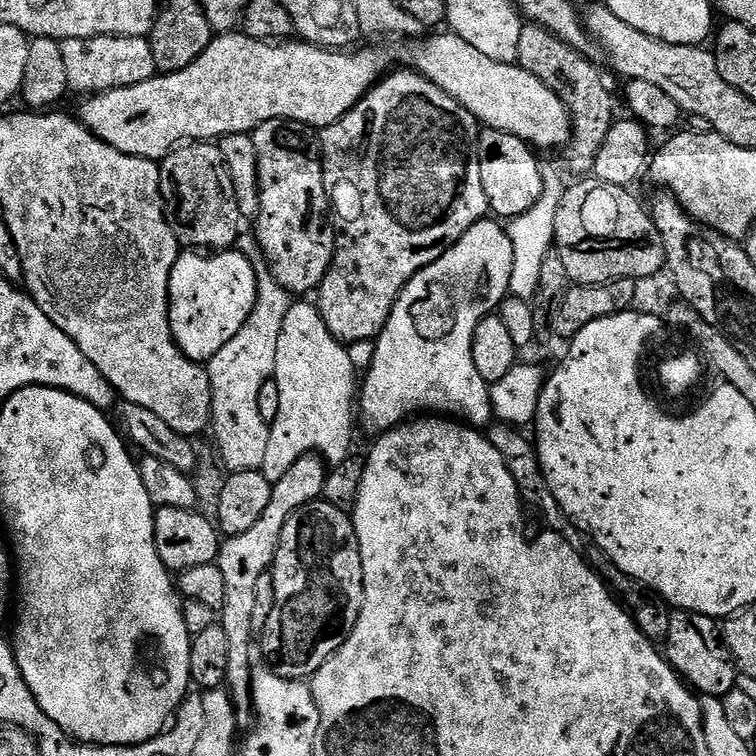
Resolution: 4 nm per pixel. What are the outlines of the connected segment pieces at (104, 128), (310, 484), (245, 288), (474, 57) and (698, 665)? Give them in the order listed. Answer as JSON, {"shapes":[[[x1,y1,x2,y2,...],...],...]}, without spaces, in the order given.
{"shapes":[[[220,34,212,39,210,46,205,52,194,61,190,67,184,68,181,72,170,72,167,74,157,74,152,79,135,84,129,88,112,88,109,92,101,94,92,94,87,97,88,100,78,111,79,119,92,131,98,139,114,146,114,150,122,150,122,154,130,154,138,158,146,158,157,162,163,161,165,156,189,142,216,142,226,136,242,136,251,134,257,128,261,128,266,122,271,120,293,120,294,123,301,126,307,126,309,129,323,130,329,128,334,122,338,122,347,112,355,108,356,103,364,96,372,85,377,83,393,67,392,56,384,48,364,48,357,56,351,56,353,53,348,50,329,50,318,48,315,44,307,42,269,42,267,40,255,40,243,34]],[[315,455,303,456,286,470,277,484,273,484,270,494,270,506,266,506,266,514,258,518,254,530,246,530,246,534,227,537,220,545,218,563,222,570,222,578,226,578,226,602,222,609,222,623,226,630,226,639,230,642,230,662,226,670,226,691,232,699,236,720,240,726,251,725,254,720,252,704,252,643,254,637,250,630,250,622,254,618,254,589,258,587,258,578,269,575,272,563,278,550,278,542,286,522,300,509,319,501,324,494,324,479,329,469,323,459]],[[237,250,197,254,185,251,179,258,170,278,168,313,176,345,186,358,207,362,246,326,256,305,257,269]],[[429,35,413,43,416,45,412,48,411,67,453,96,491,131,516,136,536,150,567,145,570,139,570,113,558,92,520,67,519,63,494,62,486,58,486,54,474,50,474,46,460,36,447,35]],[[679,610,673,611,666,647,668,647,666,659,671,664,672,671,684,681,685,685,695,689,701,697,704,695,723,698,737,687,738,669,732,663,732,657,724,647,721,633,711,619,697,618]]]}

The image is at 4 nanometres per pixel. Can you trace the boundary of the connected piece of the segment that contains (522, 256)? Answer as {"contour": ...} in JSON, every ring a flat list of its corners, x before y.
{"contour":[[547,160,541,163,540,173,542,174,543,192,539,196,538,202,526,214,511,217,505,227,511,245,514,246,514,269,511,270,509,291,513,297,527,302,533,301,536,297,541,274,549,261,547,260,548,256,551,257,555,245,555,219,562,198,568,189,567,185,562,182,559,170]]}

